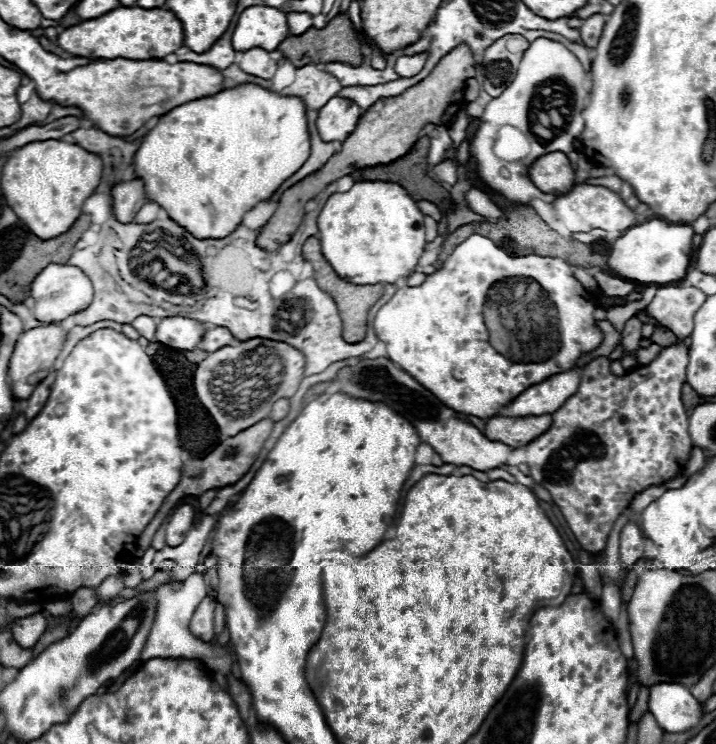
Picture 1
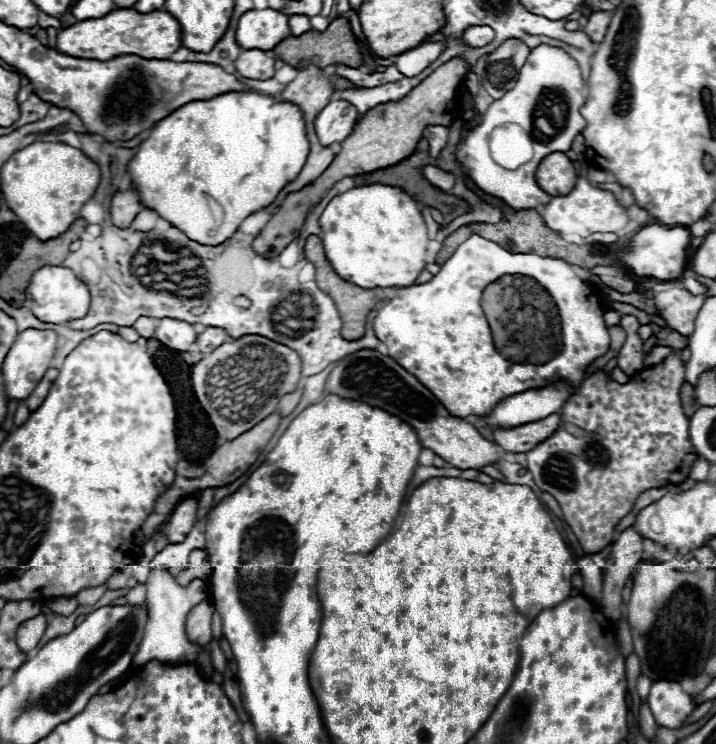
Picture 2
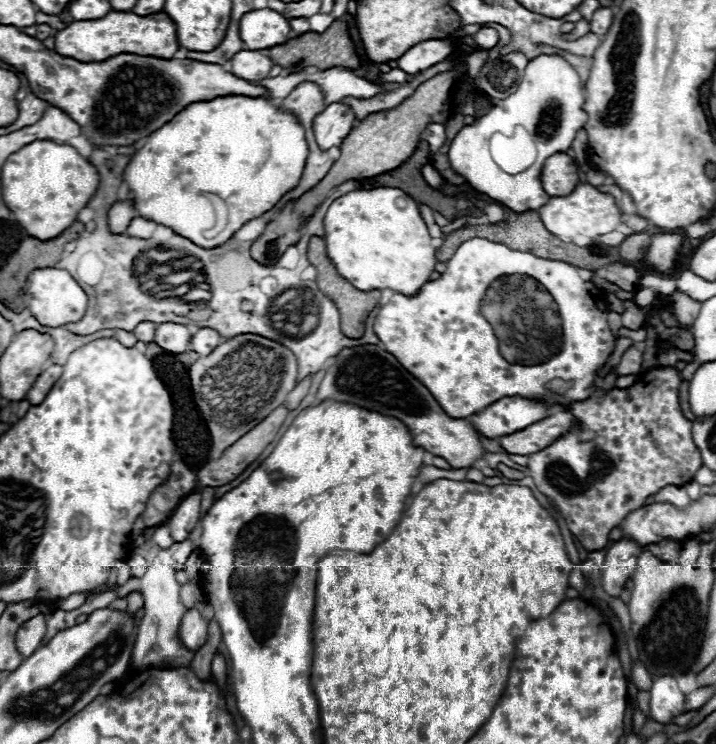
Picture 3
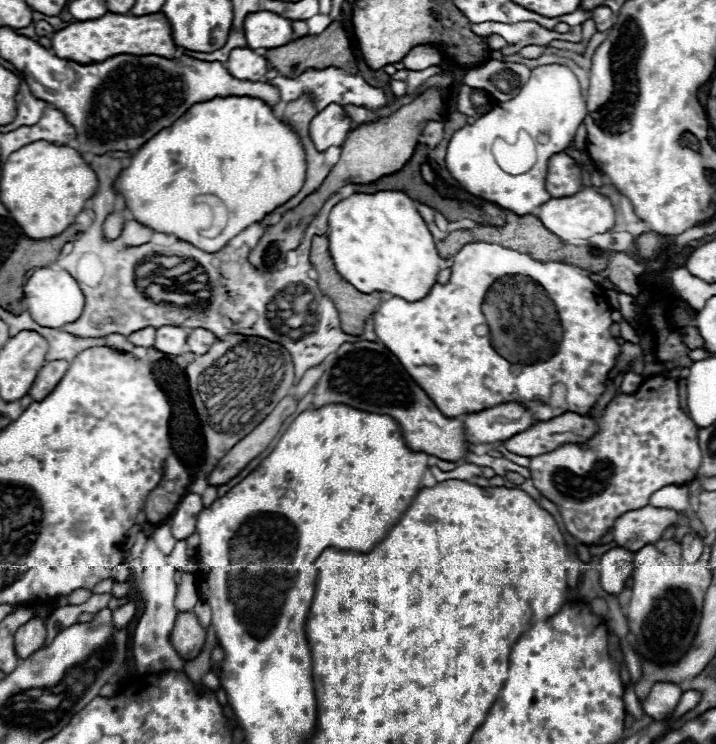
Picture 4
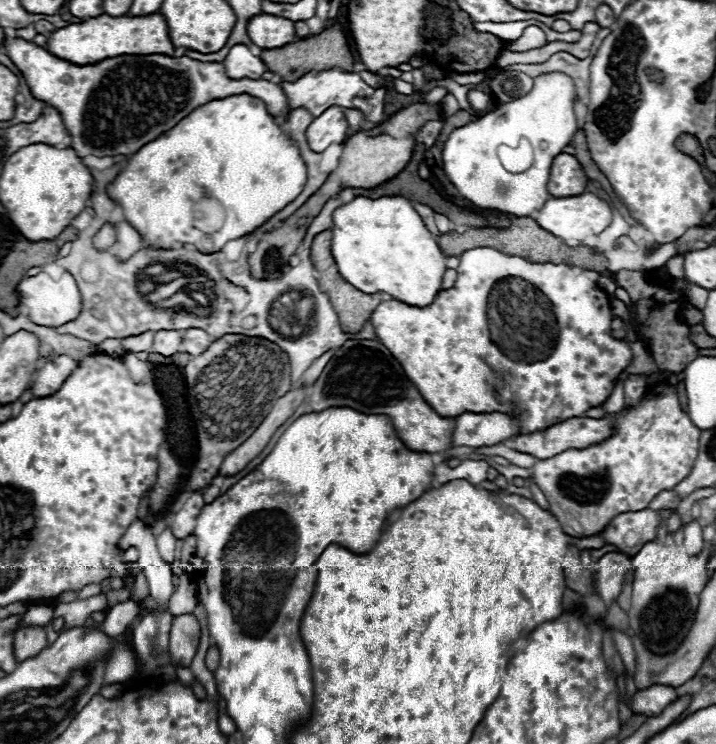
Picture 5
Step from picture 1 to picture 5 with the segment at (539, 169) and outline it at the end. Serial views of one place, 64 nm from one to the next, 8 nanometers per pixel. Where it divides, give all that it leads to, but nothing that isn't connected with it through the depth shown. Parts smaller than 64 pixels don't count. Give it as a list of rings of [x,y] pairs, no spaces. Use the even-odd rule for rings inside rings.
[[[558,154],[550,166],[550,180],[548,192],[556,198],[564,196],[578,196],[586,190],[588,176],[582,170],[582,164],[576,156]]]

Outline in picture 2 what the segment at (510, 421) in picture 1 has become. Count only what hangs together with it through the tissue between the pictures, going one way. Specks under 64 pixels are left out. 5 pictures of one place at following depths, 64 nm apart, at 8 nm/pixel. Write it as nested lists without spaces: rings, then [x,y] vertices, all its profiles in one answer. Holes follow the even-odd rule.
[[[550,414],[542,420],[516,426],[510,430],[494,430],[494,440],[506,452],[528,452],[550,438],[560,428],[560,414]]]

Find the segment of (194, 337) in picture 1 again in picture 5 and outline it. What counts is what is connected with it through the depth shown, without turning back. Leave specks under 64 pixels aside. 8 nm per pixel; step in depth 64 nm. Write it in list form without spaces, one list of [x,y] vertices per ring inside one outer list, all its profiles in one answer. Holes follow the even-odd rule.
[[[160,330],[154,334],[150,352],[162,354],[162,356],[172,356],[172,354],[180,352],[180,342],[182,342],[182,336],[178,330]]]

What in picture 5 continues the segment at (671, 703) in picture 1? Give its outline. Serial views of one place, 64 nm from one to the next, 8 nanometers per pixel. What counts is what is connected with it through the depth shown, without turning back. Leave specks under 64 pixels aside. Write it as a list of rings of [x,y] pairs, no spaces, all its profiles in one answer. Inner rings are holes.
[[[654,684],[646,690],[638,690],[632,700],[630,700],[630,710],[634,714],[646,714],[646,716],[656,716],[660,714],[670,702],[676,700],[676,692],[672,686],[662,686]]]

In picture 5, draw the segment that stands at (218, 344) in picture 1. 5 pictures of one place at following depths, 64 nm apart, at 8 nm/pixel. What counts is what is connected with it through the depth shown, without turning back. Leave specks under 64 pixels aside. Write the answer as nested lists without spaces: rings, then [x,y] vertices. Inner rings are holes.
[[[188,328],[182,332],[182,352],[188,352],[192,356],[202,354],[212,342],[214,338],[200,328]]]

